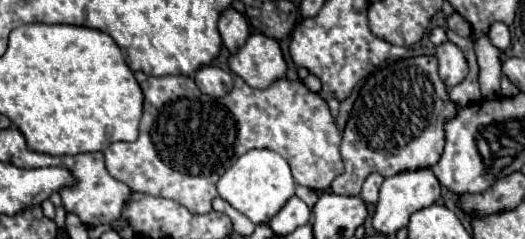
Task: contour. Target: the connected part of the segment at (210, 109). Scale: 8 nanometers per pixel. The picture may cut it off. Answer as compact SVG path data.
M163 75L147 77L141 83L145 103L143 119L139 125L139 139L133 143L111 143L105 149L105 167L111 177L125 183L131 191L173 199L187 207L193 215L203 215L211 211L211 201L217 197L217 179L247 151L251 149L271 149L281 153L293 173L297 185L309 187L317 193L329 189L331 181L343 173L343 161L339 155L341 131L337 129L327 103L311 93L301 81L277 79L267 89L253 89L235 77L233 91L225 97L209 97L201 93L185 75Z

